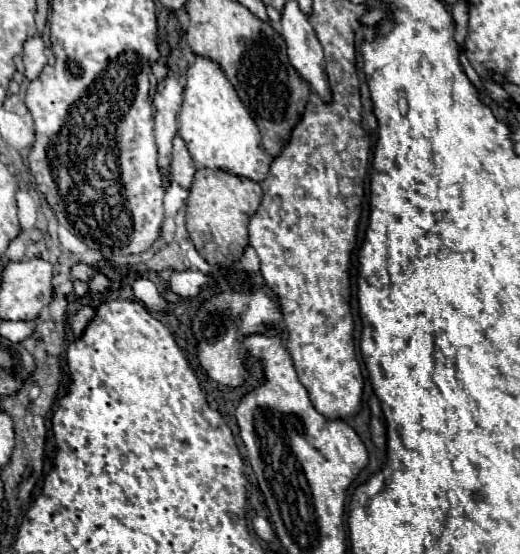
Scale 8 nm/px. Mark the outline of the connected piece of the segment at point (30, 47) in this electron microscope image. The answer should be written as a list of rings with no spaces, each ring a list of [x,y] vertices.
[[[31,37],[27,39],[25,43],[25,51],[23,51],[23,65],[25,65],[25,77],[29,81],[37,79],[41,69],[47,65],[47,57],[43,53],[45,45],[43,45],[43,39],[41,37]]]

